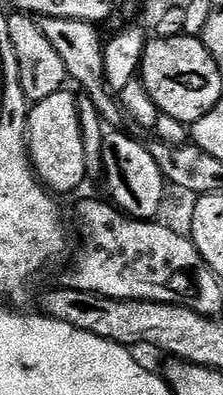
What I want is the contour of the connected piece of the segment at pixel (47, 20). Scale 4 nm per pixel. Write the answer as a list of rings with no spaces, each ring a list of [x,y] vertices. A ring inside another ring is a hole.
[[[45,16],[38,18],[42,34],[49,43],[56,48],[57,55],[65,62],[68,76],[77,81],[79,89],[90,95],[98,113],[102,116],[104,124],[117,127],[123,123],[125,115],[122,106],[116,96],[110,91],[106,83],[106,52],[103,38],[92,22],[73,19],[59,19],[57,16]]]

